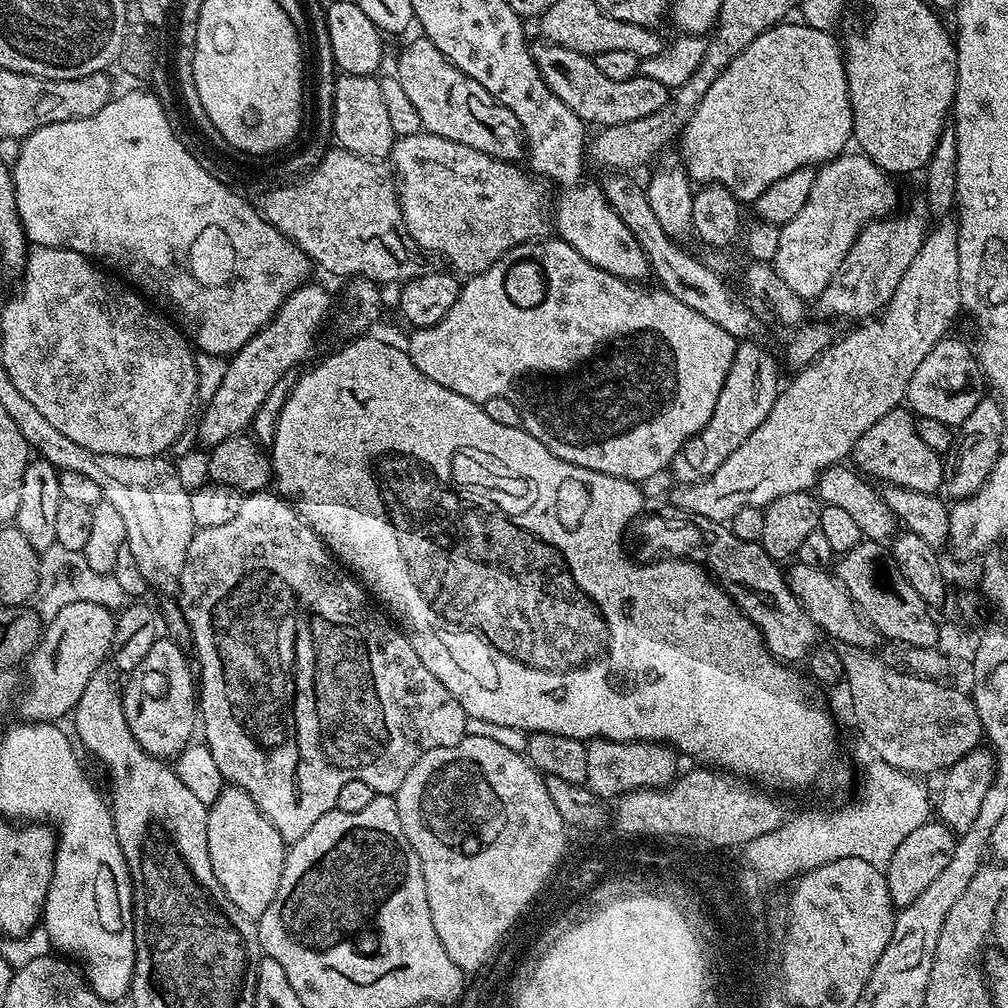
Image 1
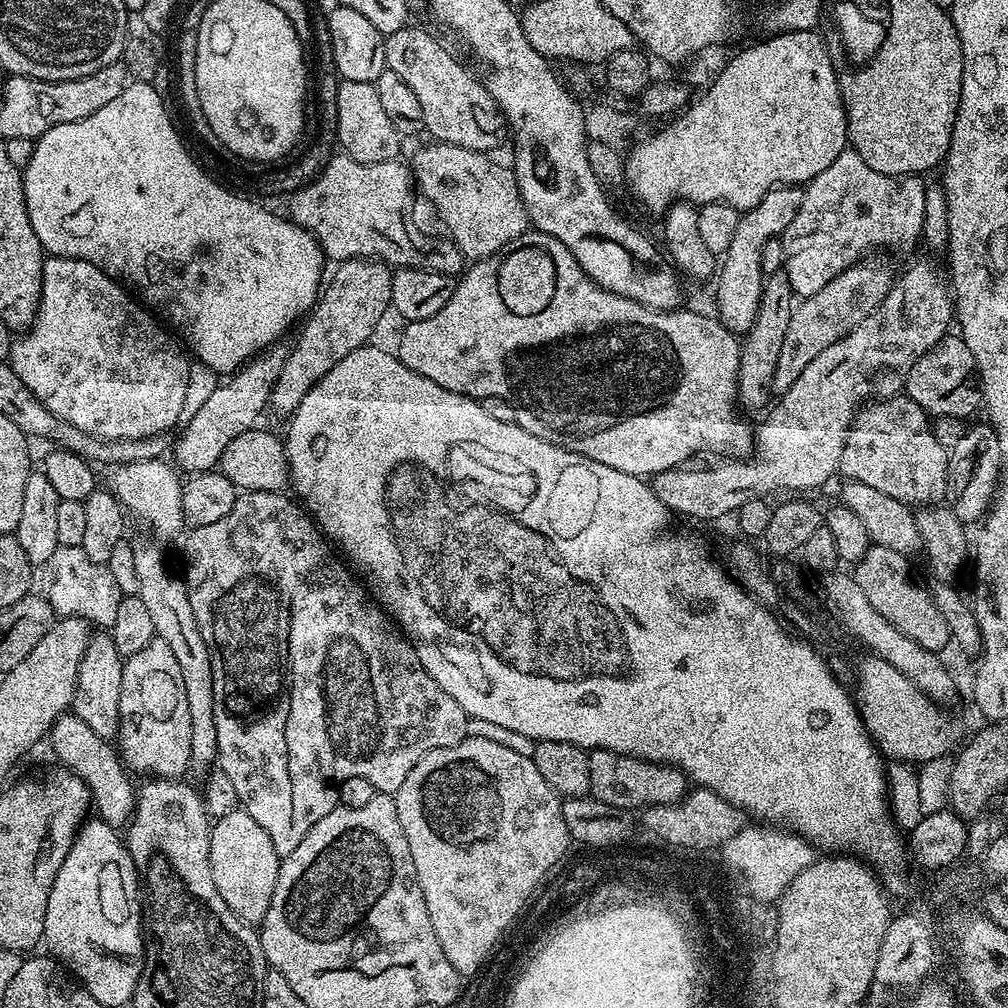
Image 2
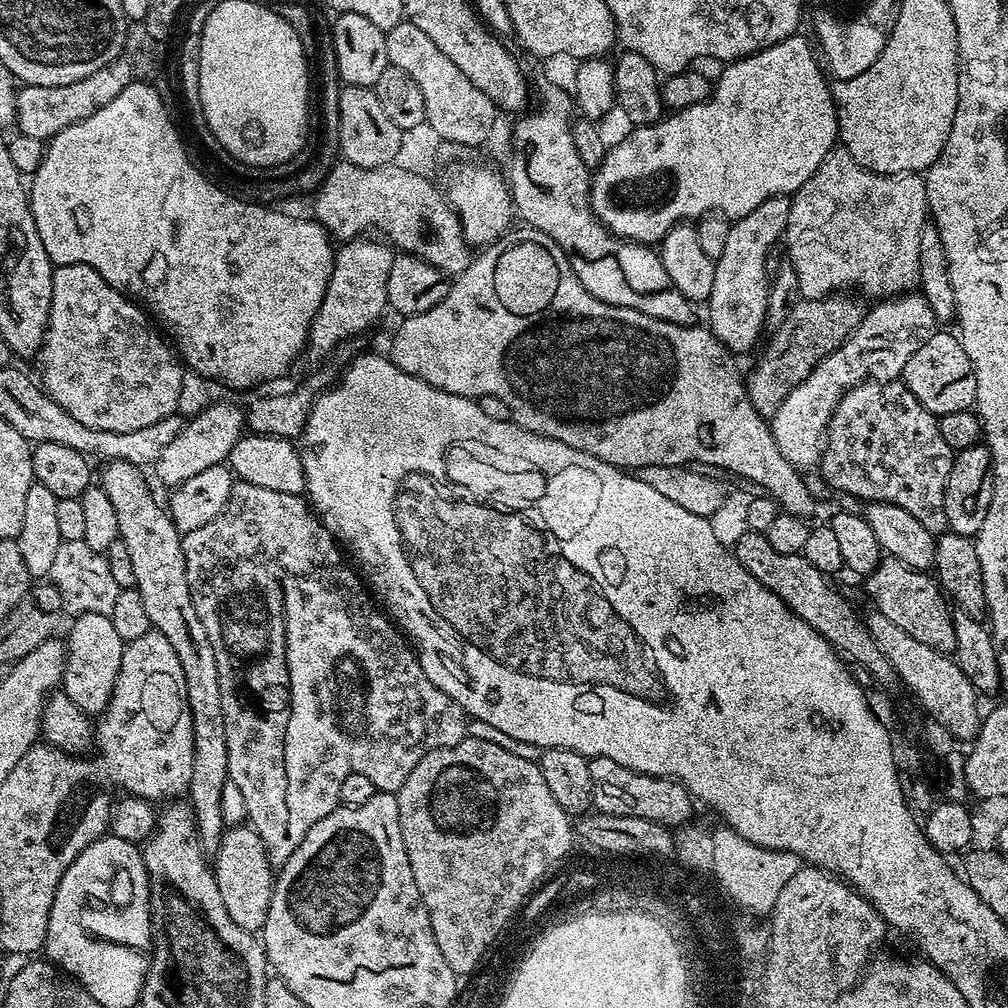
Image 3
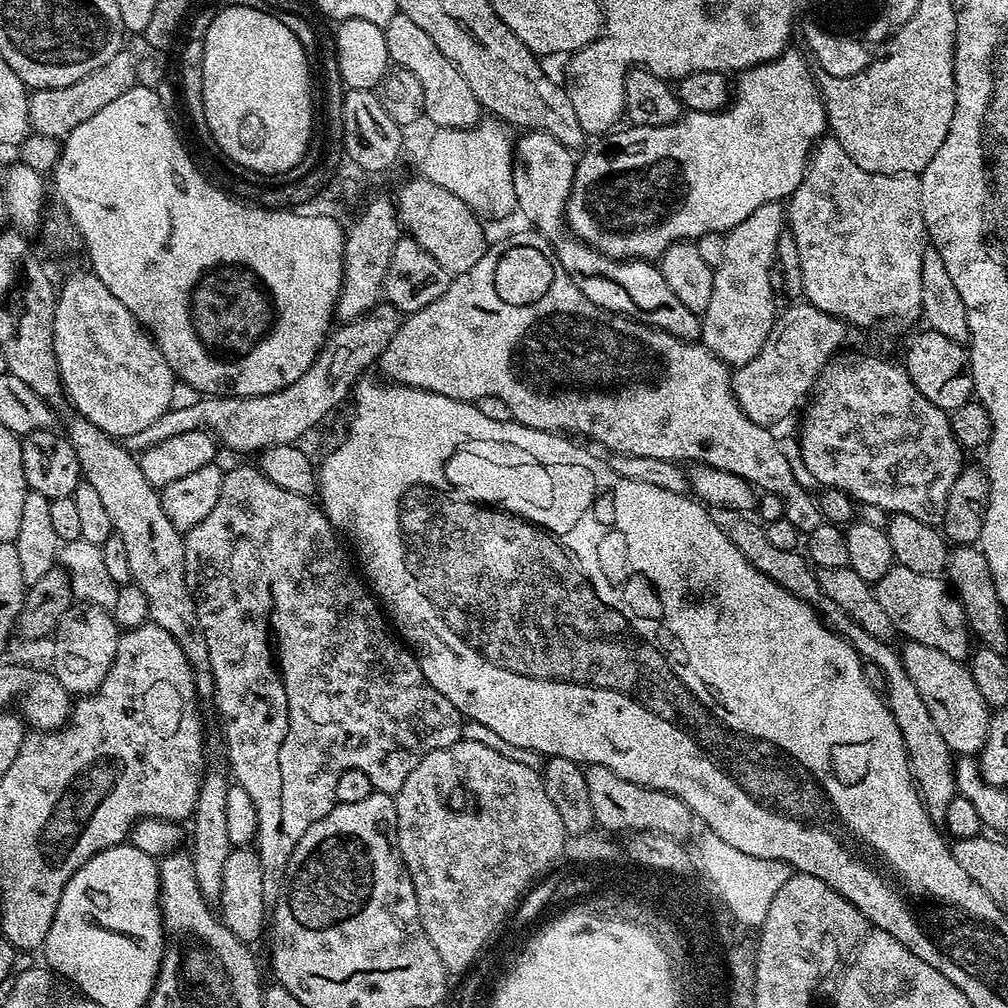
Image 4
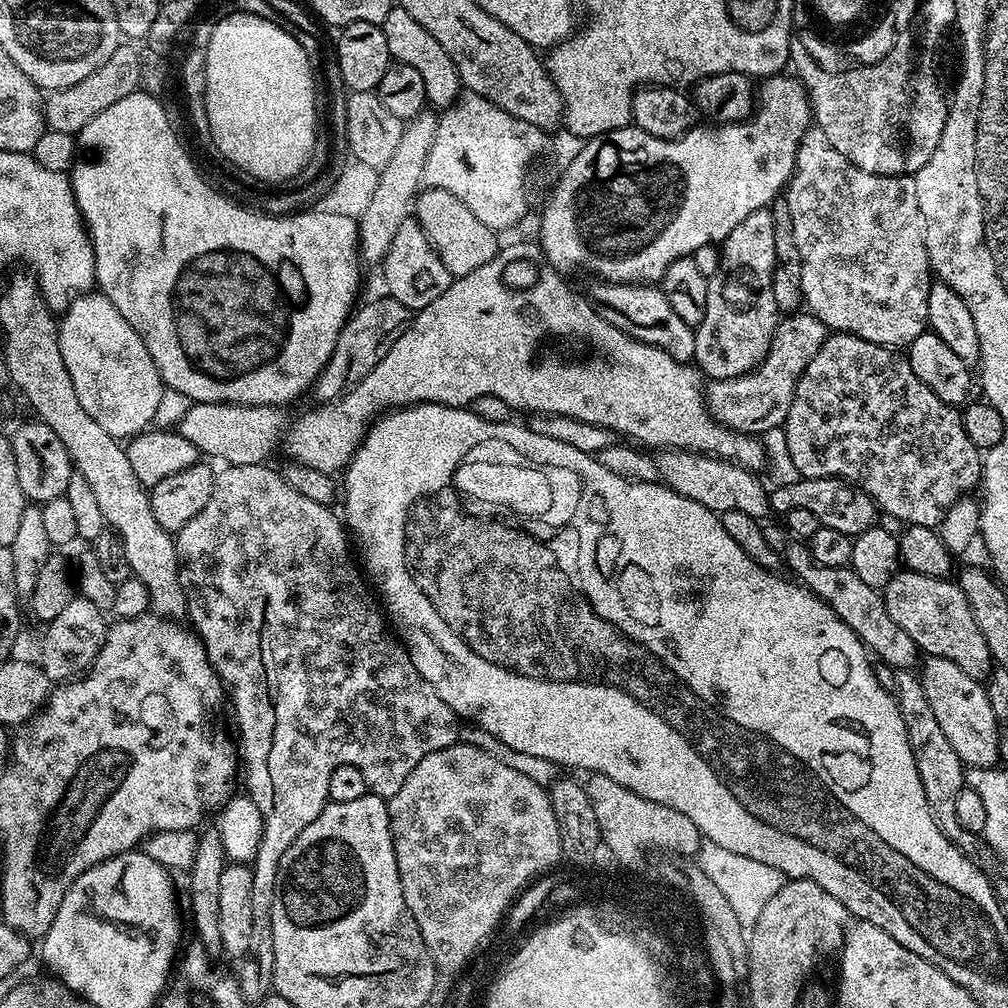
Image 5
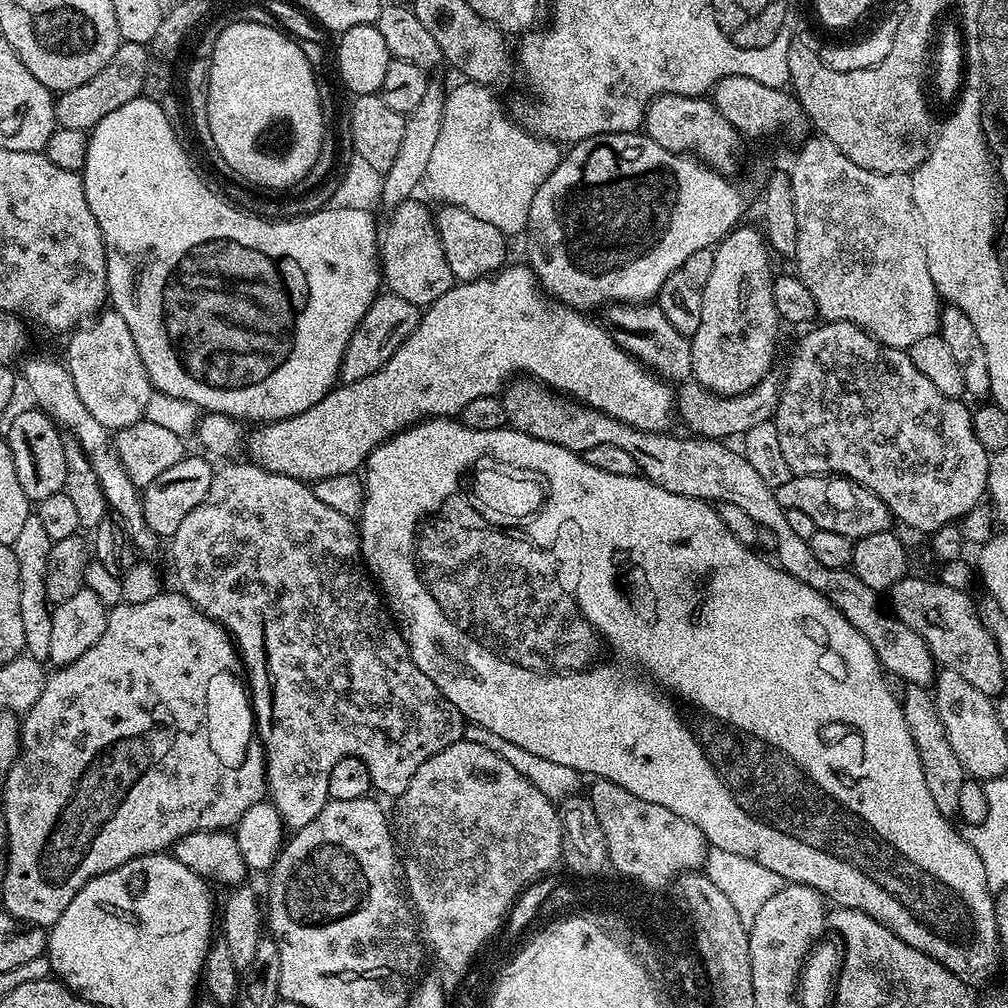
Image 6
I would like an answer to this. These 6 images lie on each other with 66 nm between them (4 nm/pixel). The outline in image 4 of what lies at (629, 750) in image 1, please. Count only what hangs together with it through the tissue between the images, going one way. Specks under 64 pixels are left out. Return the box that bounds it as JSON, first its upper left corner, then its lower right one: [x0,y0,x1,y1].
[584,764,694,837]

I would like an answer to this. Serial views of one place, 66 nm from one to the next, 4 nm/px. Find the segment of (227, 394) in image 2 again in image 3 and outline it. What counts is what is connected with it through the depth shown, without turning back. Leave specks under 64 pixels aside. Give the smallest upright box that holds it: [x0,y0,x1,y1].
[154,403,246,486]

